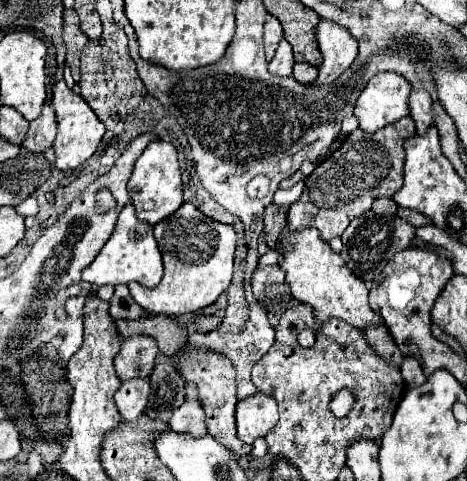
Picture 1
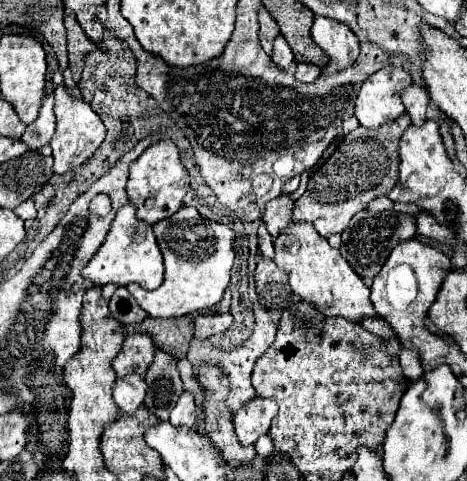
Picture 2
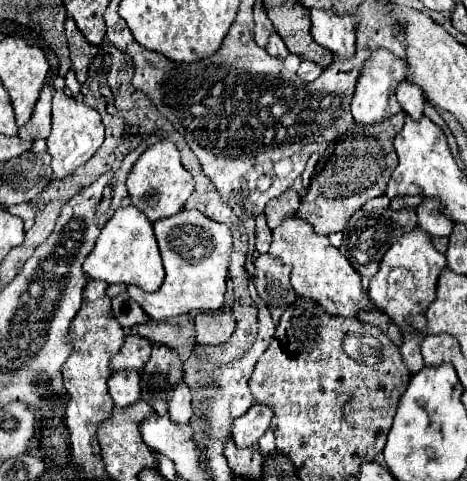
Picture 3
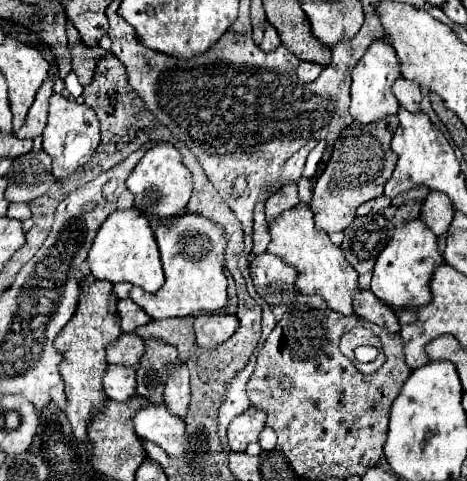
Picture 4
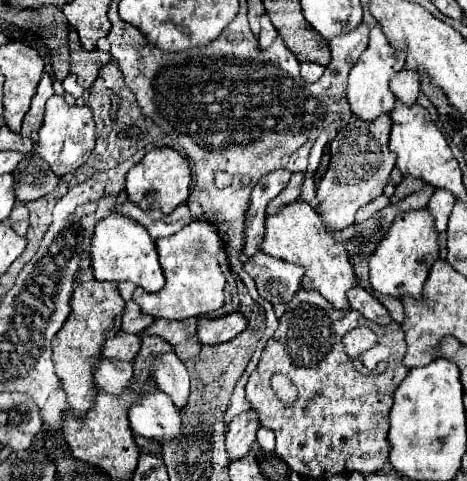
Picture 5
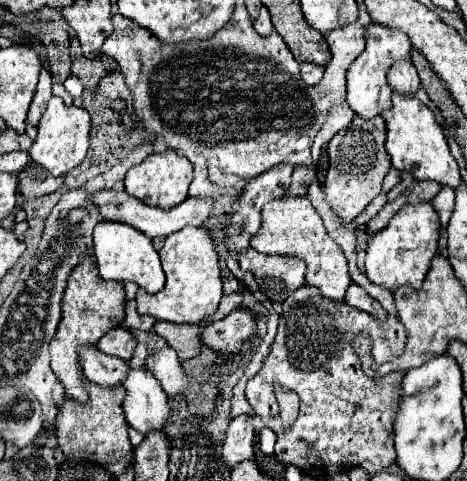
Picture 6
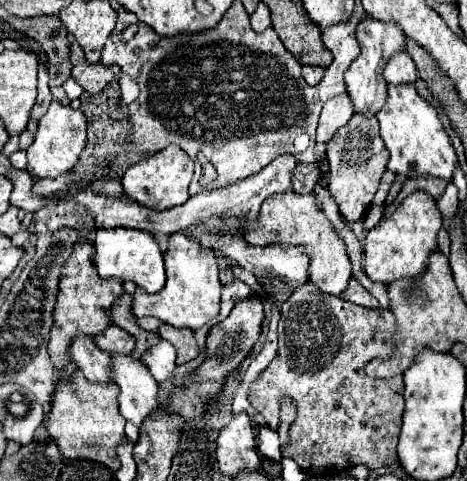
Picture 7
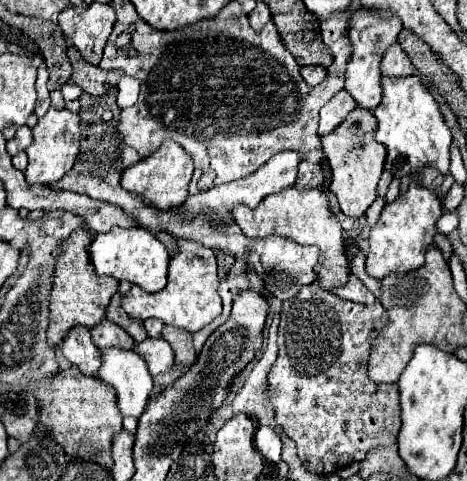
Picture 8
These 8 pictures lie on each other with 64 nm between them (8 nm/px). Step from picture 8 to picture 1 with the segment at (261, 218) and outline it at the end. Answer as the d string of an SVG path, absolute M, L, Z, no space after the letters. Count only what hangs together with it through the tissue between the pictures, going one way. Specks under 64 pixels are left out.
M304 228L300 232L286 232L284 236L284 264L280 268L286 274L286 282L292 296L314 308L318 322L338 318L352 324L358 330L368 326L380 326L382 318L368 306L368 288L352 272L348 272L340 254L336 254L328 242L320 240L314 228Z

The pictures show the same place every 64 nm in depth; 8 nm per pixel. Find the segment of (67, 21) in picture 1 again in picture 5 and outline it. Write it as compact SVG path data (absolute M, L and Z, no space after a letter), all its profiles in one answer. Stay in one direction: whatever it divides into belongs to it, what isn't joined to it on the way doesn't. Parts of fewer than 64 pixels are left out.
M70 28L70 56L72 56L70 70L72 70L72 74L78 76L78 84L82 88L90 88L98 76L100 66L104 66L108 60L112 60L112 56L108 52L84 50L74 28Z

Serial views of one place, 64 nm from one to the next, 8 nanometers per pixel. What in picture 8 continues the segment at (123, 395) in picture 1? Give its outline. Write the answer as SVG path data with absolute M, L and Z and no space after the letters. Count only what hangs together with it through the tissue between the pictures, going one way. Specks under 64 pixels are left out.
M76 326L62 344L62 354L70 364L78 366L86 376L96 376L100 370L100 350L94 346L90 338L90 330L84 326Z

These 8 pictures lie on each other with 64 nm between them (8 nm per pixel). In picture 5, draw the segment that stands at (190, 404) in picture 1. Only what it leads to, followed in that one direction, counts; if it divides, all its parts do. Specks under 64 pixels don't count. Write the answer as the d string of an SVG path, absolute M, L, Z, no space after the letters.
M174 352L164 354L160 360L156 360L154 376L158 388L170 396L178 410L182 410L190 396L190 380L184 362L180 362Z

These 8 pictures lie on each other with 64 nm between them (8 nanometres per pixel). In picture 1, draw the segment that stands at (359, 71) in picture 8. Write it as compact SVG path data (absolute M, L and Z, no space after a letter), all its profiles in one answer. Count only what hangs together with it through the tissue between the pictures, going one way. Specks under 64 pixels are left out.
M394 72L376 74L358 96L354 116L364 132L376 132L404 116L410 116L408 96L412 86Z

